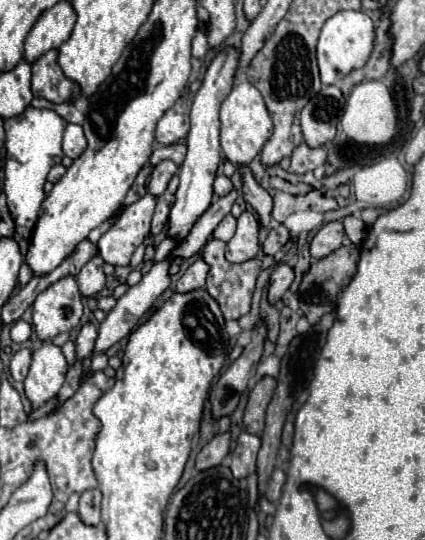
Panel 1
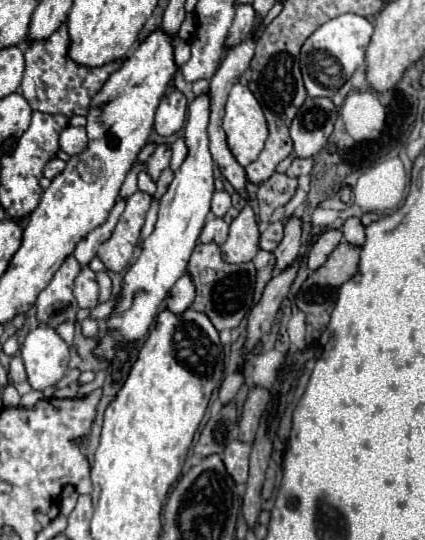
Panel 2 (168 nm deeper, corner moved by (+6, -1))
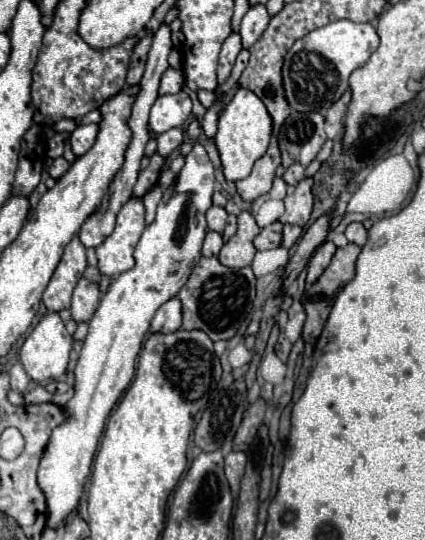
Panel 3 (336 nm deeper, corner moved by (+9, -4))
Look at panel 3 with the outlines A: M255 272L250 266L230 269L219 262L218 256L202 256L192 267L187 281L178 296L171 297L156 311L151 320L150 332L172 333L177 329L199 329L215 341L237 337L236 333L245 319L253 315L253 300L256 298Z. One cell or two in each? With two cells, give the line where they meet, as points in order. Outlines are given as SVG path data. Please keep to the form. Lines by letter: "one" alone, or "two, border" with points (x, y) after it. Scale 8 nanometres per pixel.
A: two, border (178, 296), (177, 298), (182, 305), (182, 327)

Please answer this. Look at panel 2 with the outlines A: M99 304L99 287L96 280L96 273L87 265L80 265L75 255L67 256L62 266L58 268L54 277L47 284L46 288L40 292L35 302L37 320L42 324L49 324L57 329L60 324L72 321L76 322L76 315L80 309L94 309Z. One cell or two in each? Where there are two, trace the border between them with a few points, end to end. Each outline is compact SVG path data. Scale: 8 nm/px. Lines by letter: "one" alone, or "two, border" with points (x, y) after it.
A: two, border (82, 265), (72, 285), (72, 293), (79, 307)

